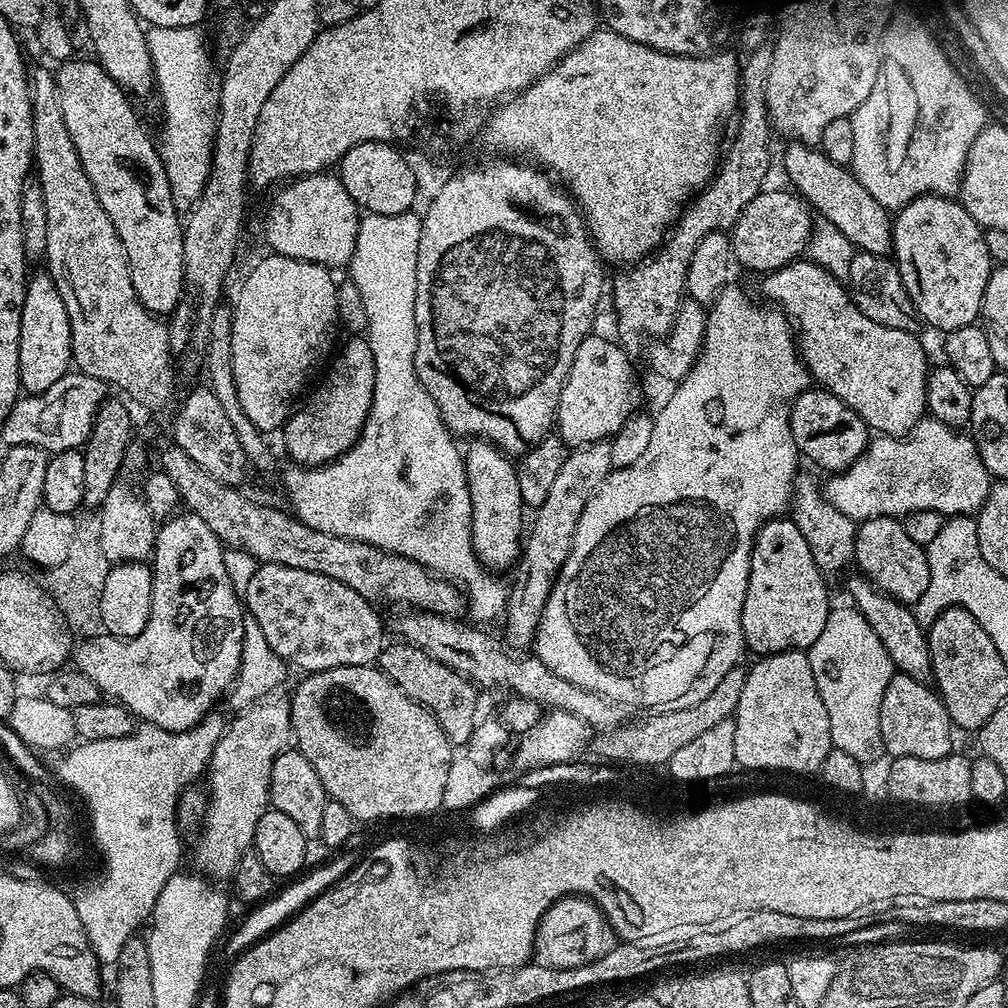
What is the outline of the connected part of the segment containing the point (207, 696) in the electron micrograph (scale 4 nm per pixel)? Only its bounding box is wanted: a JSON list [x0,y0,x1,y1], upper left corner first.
[75,510,246,732]

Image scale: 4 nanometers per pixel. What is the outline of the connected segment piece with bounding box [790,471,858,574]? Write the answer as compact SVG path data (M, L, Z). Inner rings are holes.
M801 471L797 475L790 505L790 519L796 523L798 530L802 530L802 538L806 538L806 546L810 546L810 554L814 554L814 562L821 572L840 572L847 564L853 563L858 524L824 497L821 481L816 481L817 473L812 472Z

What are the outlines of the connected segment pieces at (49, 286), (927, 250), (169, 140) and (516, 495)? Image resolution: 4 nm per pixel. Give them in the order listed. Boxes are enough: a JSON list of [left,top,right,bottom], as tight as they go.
[[18,270,73,393],[892,196,994,334],[145,27,220,206],[462,438,526,569]]

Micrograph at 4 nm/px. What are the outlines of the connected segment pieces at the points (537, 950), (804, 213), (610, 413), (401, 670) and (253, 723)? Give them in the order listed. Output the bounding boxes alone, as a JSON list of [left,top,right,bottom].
[[533,895,616,969],[729,191,814,274],[554,334,641,446],[378,642,481,746],[194,694,293,881]]

